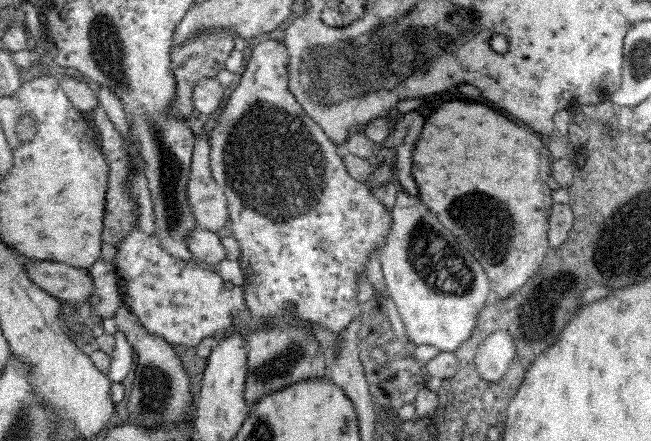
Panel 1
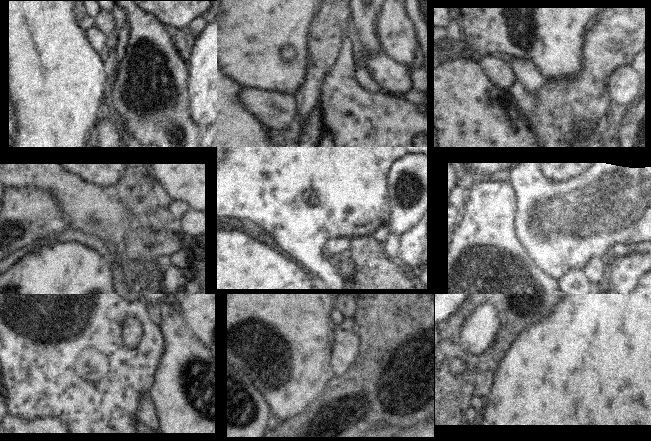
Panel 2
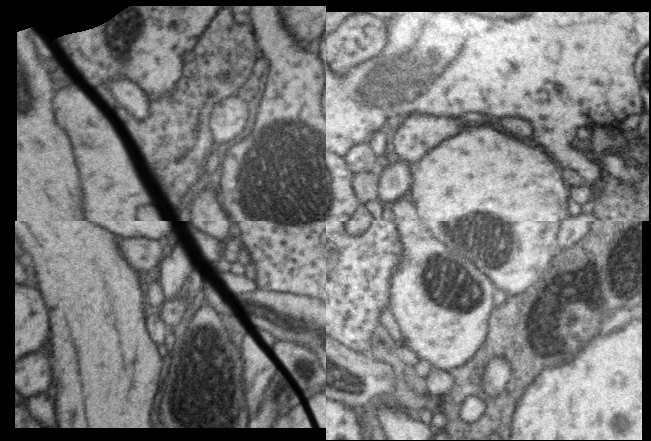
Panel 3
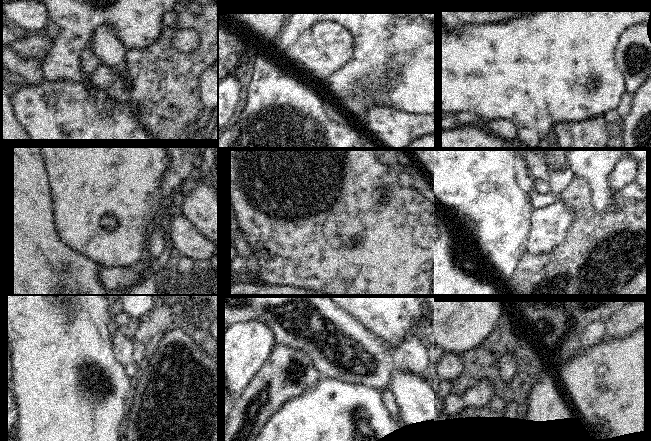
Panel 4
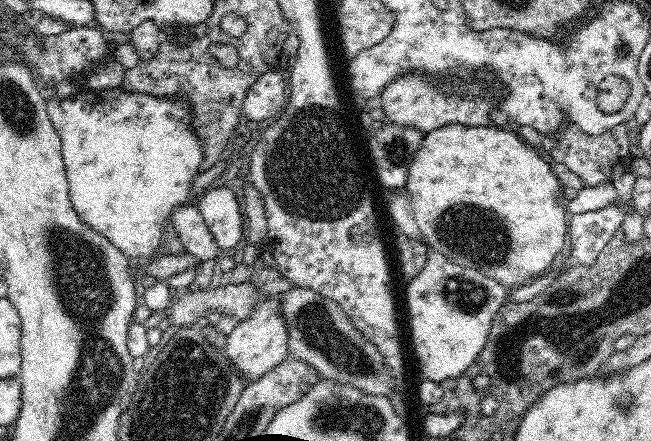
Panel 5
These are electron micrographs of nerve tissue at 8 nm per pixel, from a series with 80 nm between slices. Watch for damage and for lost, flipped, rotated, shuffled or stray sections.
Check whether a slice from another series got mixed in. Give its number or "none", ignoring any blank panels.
none

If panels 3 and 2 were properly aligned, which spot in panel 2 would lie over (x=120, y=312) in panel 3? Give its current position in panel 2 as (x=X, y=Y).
(x=60, y=20)

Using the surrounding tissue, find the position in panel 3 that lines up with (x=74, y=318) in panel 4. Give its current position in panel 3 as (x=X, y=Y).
(x=116, y=290)

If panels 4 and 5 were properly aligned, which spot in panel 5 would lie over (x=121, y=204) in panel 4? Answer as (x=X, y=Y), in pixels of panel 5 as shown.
(x=136, y=196)

